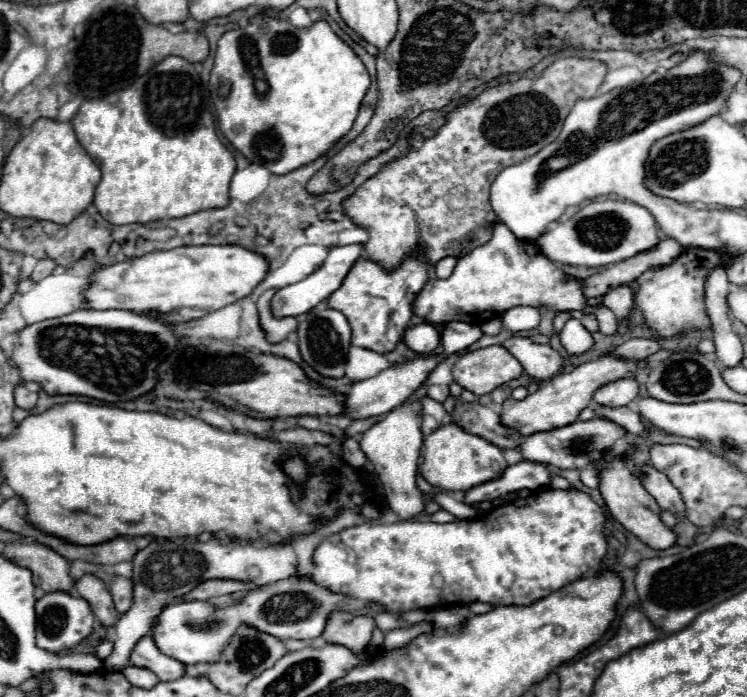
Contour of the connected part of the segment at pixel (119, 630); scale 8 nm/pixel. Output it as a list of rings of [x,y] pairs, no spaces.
[[[210,538],[208,542],[200,540],[166,540],[166,542],[150,542],[144,550],[140,550],[134,560],[134,604],[132,608],[120,616],[116,622],[116,636],[114,636],[114,652],[104,660],[104,668],[108,670],[122,670],[128,666],[130,652],[134,650],[136,642],[146,636],[160,614],[160,610],[166,606],[168,600],[178,598],[196,584],[210,580],[210,578],[220,578],[220,580],[240,580],[240,582],[250,582],[246,568],[248,566],[258,566],[258,586],[266,586],[284,578],[290,578],[296,574],[296,554],[286,542],[284,546],[264,546],[256,548],[252,544],[238,546],[234,542],[230,544],[220,544],[218,540]]]

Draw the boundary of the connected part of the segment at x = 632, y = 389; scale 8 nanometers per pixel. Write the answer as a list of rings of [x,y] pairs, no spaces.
[[[624,378],[598,388],[592,400],[598,406],[616,408],[616,406],[628,406],[630,402],[636,400],[636,396],[638,396],[638,382],[634,378]]]

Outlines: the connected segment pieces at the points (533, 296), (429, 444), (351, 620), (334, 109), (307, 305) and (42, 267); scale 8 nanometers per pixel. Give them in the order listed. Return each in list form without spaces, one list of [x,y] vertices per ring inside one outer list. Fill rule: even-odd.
[[[500,222],[494,226],[494,234],[488,244],[472,250],[468,256],[458,258],[458,264],[450,278],[426,282],[426,286],[414,300],[414,312],[430,324],[448,324],[454,320],[482,324],[514,306],[548,308],[554,312],[580,310],[584,314],[596,316],[600,332],[612,335],[617,330],[616,317],[610,309],[604,304],[588,304],[582,280],[564,274],[564,270],[556,262],[548,260],[540,252],[536,242],[516,238],[510,228]]]
[[[454,420],[436,428],[432,434],[428,434],[424,438],[422,458],[420,458],[420,474],[432,486],[436,486],[444,492],[470,490],[476,484],[498,478],[507,466],[500,448],[496,448],[492,442],[484,440],[482,436],[468,434]]]
[[[336,610],[328,618],[322,636],[330,644],[340,644],[348,648],[352,654],[362,654],[370,644],[372,630],[374,630],[372,616],[350,616],[348,612]]]
[[[256,16],[254,22],[250,22],[246,28],[238,28],[238,30],[230,30],[226,32],[220,42],[218,42],[218,50],[216,50],[216,58],[214,58],[214,68],[210,72],[210,96],[212,102],[216,102],[216,112],[218,112],[218,126],[222,130],[222,134],[228,138],[228,142],[248,160],[254,164],[262,164],[266,166],[272,174],[288,174],[292,170],[298,170],[306,164],[312,164],[314,160],[318,160],[320,156],[326,156],[328,150],[334,148],[334,144],[346,136],[358,116],[360,110],[360,102],[366,94],[370,86],[370,76],[362,64],[362,60],[354,54],[354,50],[350,46],[346,46],[326,22],[314,22],[310,28],[306,30],[298,30],[294,28],[290,22],[286,20],[276,20],[276,18],[268,18],[268,16]]]
[[[356,244],[332,248],[330,254],[328,254],[328,258],[326,258],[326,262],[316,272],[312,272],[310,276],[306,276],[304,280],[296,282],[296,284],[280,288],[274,294],[274,298],[272,298],[272,316],[274,318],[288,318],[288,316],[300,316],[304,312],[310,312],[316,304],[320,304],[322,300],[326,300],[332,292],[340,287],[342,282],[344,282],[344,278],[350,272],[350,268],[362,256],[362,252],[364,252],[364,246],[356,246]]]
[[[40,260],[40,262],[36,264],[36,268],[32,270],[30,280],[32,280],[32,282],[40,282],[42,278],[46,278],[46,276],[52,272],[52,268],[54,268],[54,260]]]

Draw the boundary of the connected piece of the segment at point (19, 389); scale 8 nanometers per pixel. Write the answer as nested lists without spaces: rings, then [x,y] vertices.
[[[20,384],[20,386],[16,386],[16,390],[14,390],[14,398],[16,398],[16,406],[18,406],[18,408],[32,410],[32,408],[36,406],[38,394],[36,394],[36,392],[30,392],[24,384]]]

